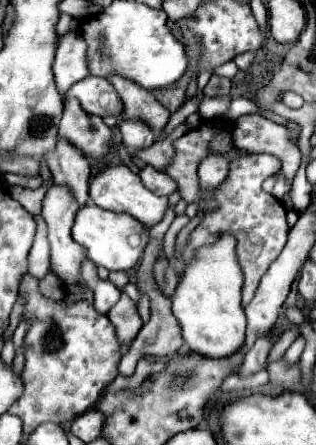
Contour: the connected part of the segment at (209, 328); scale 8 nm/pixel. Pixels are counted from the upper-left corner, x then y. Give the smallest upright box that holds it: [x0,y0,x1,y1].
[172,234,246,358]

